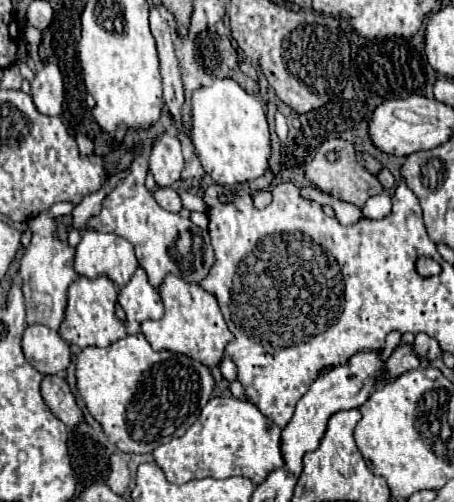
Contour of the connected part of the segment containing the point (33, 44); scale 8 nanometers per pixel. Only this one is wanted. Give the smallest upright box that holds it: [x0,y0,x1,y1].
[24,26,42,54]

